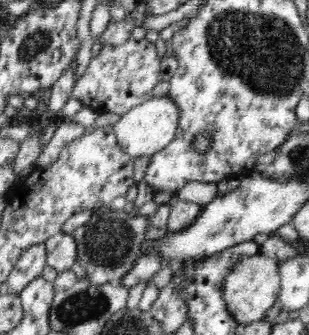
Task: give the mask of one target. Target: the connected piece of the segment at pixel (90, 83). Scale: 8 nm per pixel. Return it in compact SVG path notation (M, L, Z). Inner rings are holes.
M146 38L127 39L117 46L104 46L88 63L83 75L74 82L72 97L96 113L110 111L124 115L133 107L152 98L152 89L158 83L160 73L159 50Z

